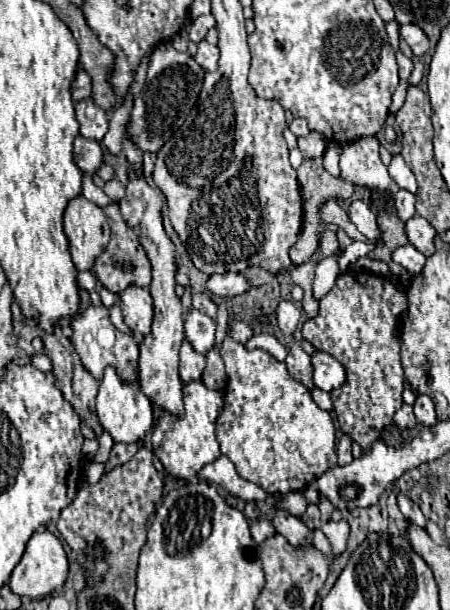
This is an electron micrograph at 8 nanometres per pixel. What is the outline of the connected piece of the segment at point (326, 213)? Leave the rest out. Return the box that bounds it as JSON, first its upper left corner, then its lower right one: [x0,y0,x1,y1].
[320,201,366,241]

